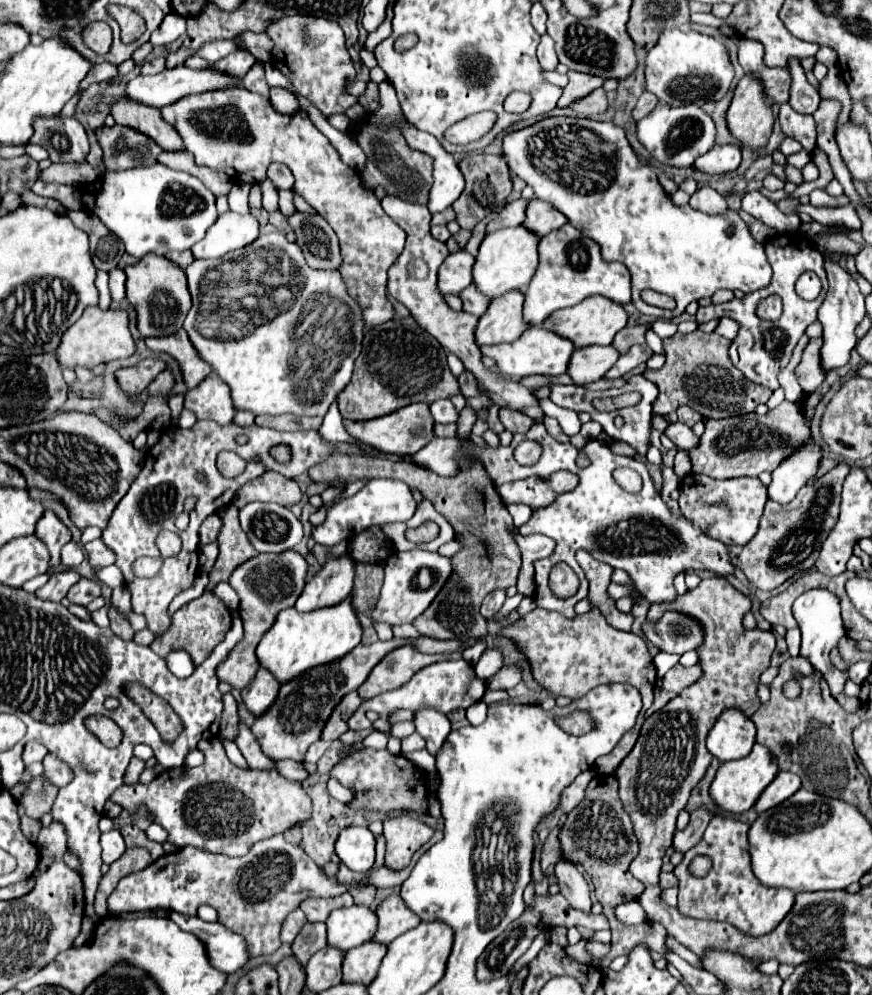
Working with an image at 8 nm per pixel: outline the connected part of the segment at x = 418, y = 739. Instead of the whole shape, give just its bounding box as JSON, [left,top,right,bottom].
[402,732,426,754]

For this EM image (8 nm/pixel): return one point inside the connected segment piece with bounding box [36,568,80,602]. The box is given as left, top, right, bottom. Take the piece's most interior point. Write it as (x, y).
(55, 589)

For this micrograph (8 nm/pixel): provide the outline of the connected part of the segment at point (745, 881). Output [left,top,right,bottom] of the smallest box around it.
[674,814,796,936]

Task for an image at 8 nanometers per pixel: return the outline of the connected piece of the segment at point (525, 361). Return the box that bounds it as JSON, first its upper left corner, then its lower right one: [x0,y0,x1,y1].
[480,326,576,378]

